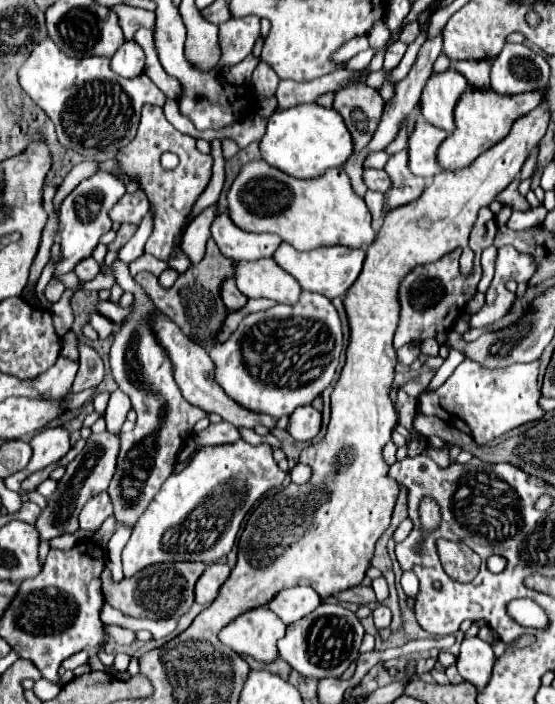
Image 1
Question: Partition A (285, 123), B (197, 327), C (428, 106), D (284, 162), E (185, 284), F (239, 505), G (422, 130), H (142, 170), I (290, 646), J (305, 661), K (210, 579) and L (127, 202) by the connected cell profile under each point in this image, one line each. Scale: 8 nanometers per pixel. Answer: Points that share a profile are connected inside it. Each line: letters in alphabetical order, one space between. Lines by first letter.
A D
B E
C
F
G
H
I J
K
L

